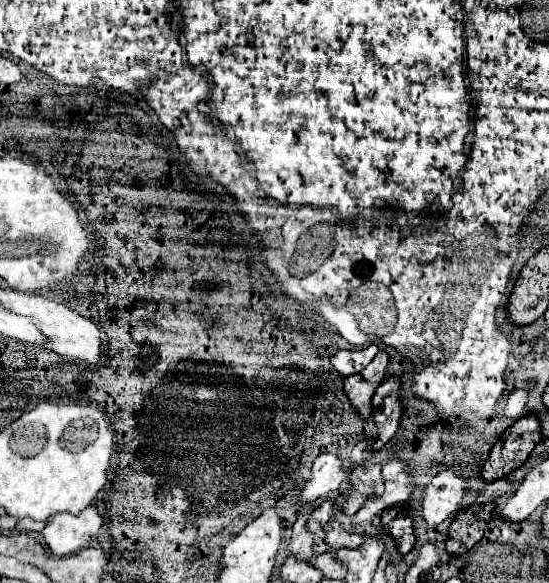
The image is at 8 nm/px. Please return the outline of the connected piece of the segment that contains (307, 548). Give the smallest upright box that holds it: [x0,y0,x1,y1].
[288,509,316,561]

